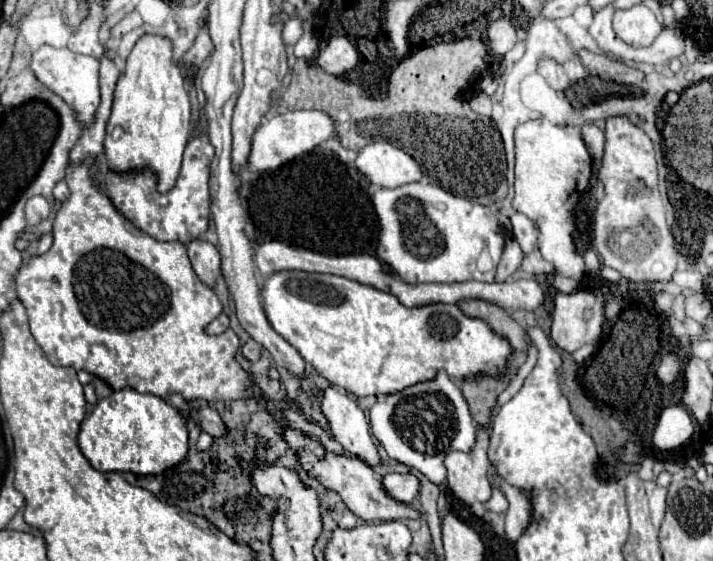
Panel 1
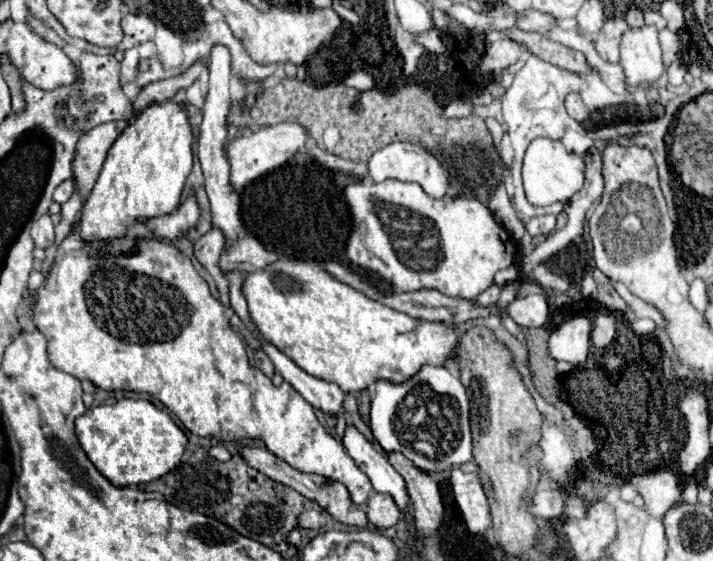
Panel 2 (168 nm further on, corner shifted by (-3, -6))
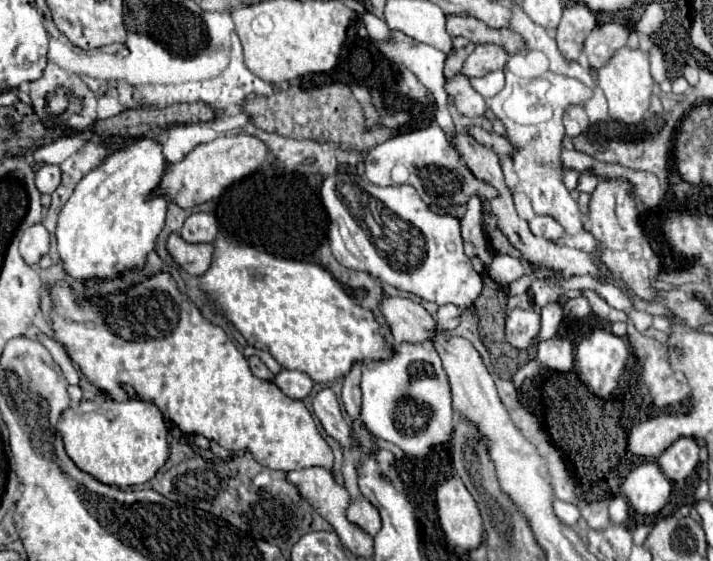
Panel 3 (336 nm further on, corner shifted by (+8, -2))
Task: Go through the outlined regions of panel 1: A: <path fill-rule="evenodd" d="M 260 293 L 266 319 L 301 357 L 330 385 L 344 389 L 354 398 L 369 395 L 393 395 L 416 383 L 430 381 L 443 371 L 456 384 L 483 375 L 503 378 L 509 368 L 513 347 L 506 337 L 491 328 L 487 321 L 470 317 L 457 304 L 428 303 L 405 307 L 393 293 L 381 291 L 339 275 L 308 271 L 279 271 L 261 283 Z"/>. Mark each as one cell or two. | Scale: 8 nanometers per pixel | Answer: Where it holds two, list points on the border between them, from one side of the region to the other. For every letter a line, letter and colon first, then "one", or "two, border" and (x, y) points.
A: one

